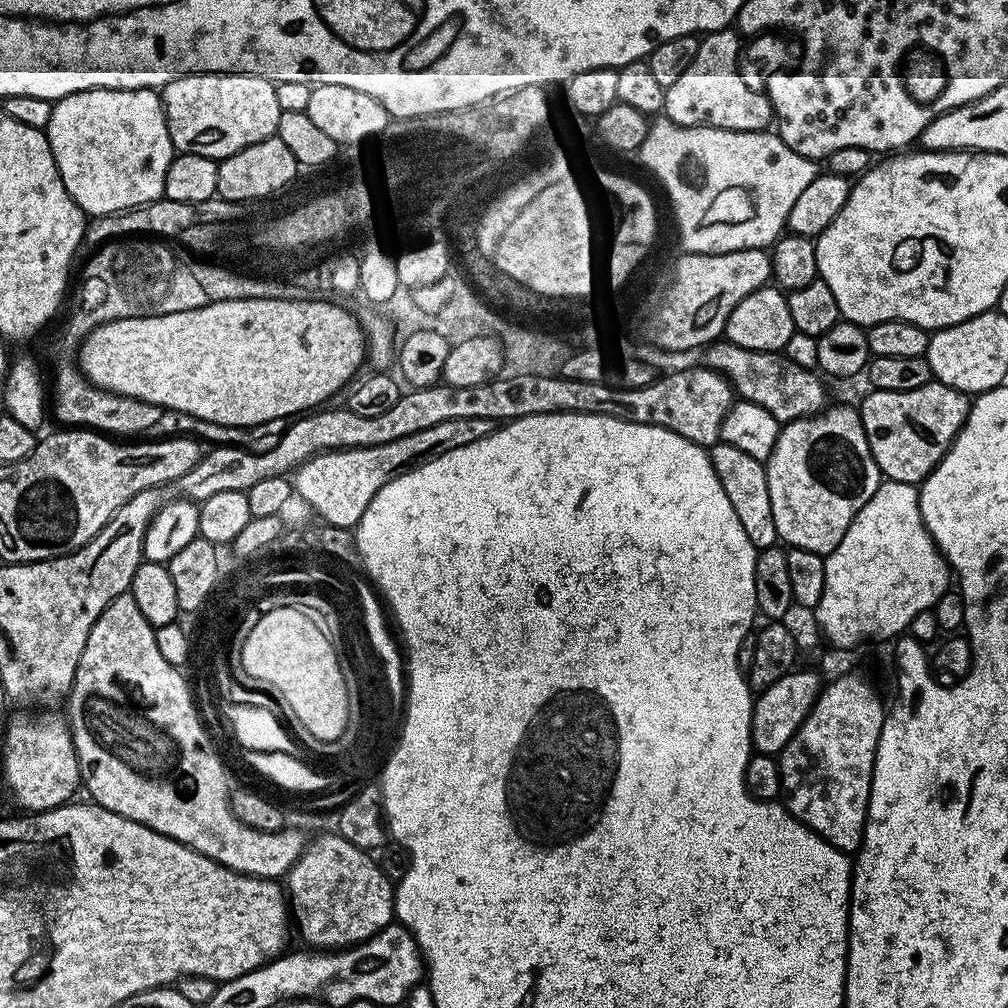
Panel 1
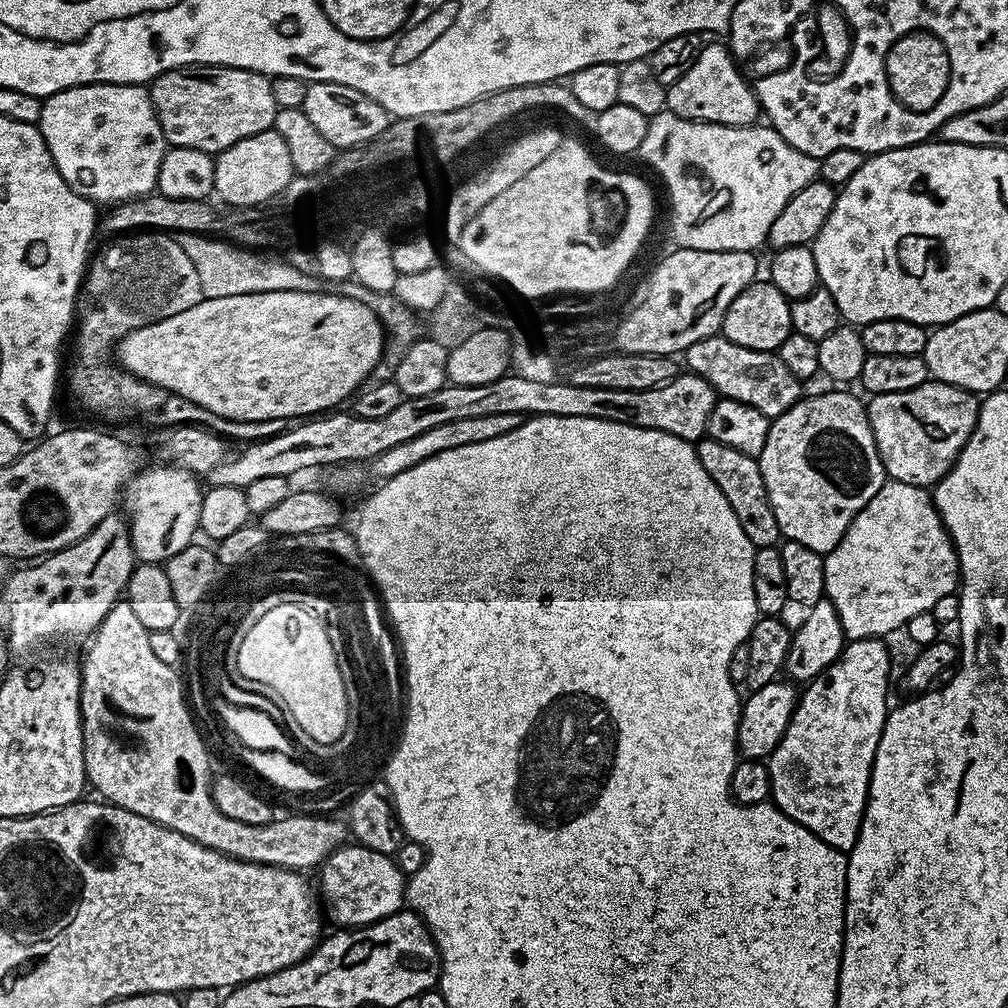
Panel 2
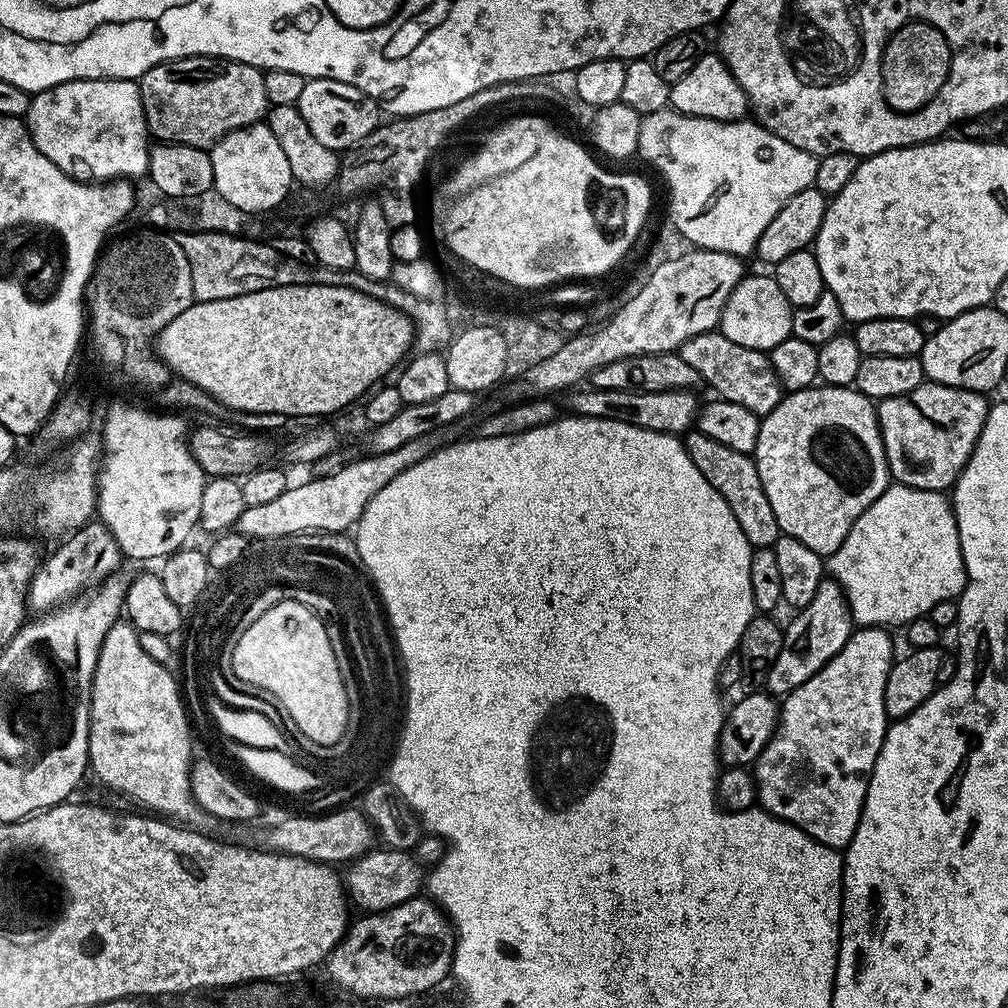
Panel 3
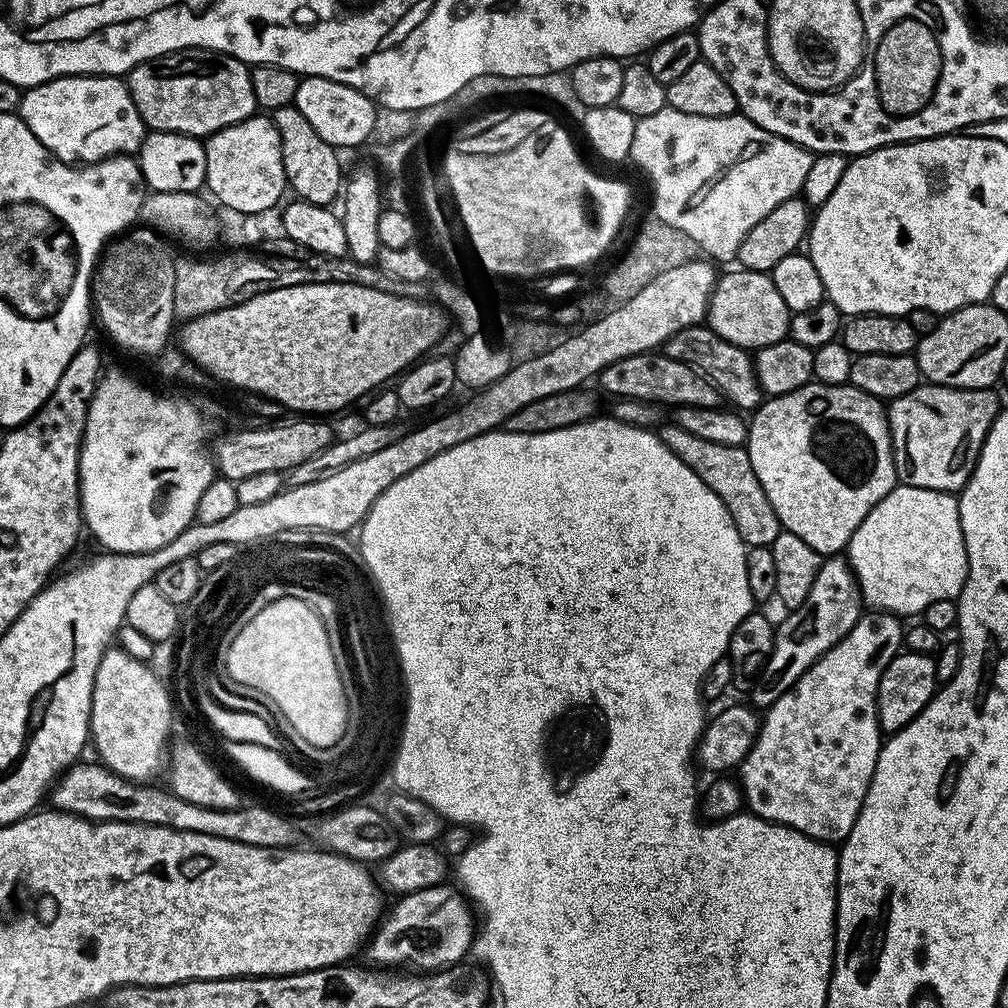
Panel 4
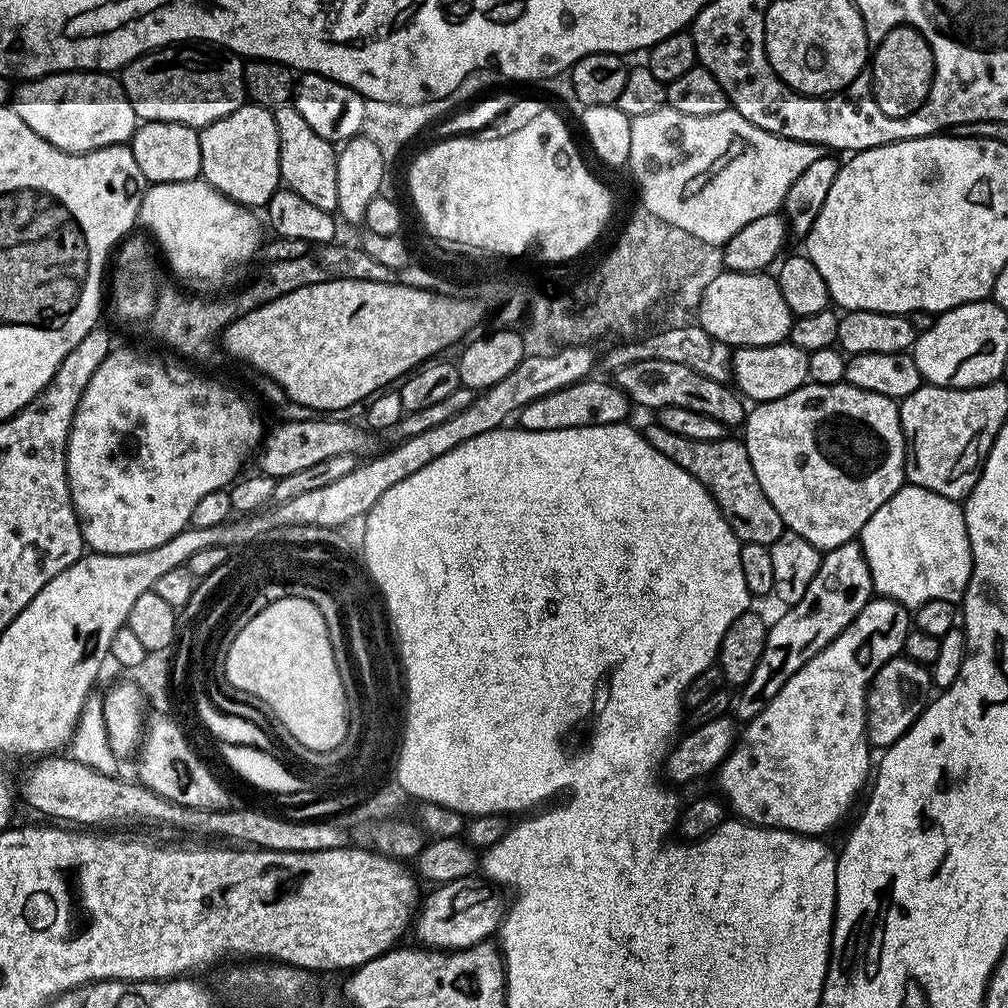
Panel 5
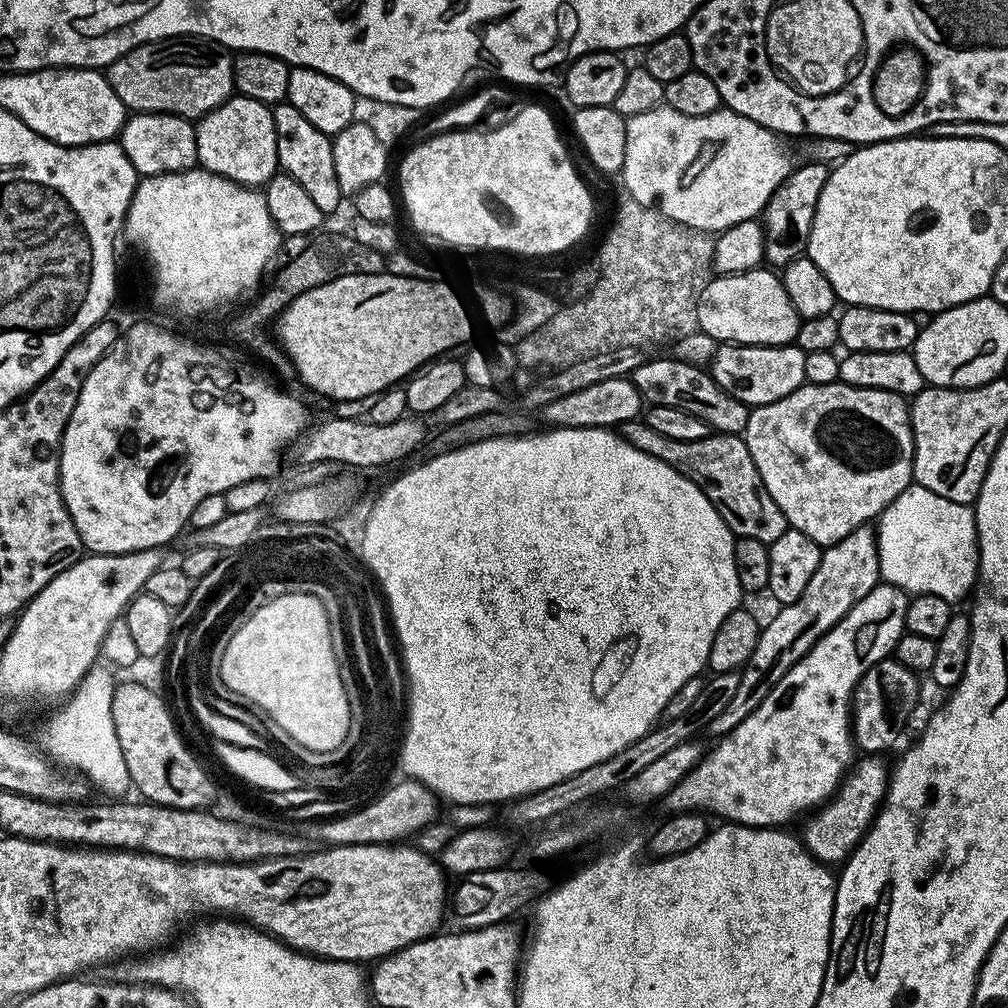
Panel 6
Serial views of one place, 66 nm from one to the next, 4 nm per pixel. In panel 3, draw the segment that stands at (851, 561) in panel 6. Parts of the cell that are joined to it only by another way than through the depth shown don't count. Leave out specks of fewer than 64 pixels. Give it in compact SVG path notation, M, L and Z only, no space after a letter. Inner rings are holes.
M825 578L818 586L818 594L810 598L810 606L799 609L793 616L796 617L784 628L782 650L774 666L770 666L768 675L767 691L776 698L787 696L789 692L802 686L802 682L818 674L818 670L822 670L822 666L826 666L826 662L830 662L830 658L834 658L834 654L838 654L838 650L846 646L849 636L854 631L848 599L845 598L839 584L831 578Z

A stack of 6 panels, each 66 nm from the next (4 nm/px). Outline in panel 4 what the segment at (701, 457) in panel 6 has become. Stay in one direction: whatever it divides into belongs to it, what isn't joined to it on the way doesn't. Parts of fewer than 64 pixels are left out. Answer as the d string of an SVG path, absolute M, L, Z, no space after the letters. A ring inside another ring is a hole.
M668 422L659 429L660 441L678 454L718 498L730 510L730 518L738 526L738 534L744 539L748 548L767 548L782 531L778 514L774 514L774 506L770 506L770 498L762 490L762 482L758 482L758 474L754 474L754 466L750 466L748 449L744 446L722 446L718 442L706 442L706 438L697 438L682 430L675 422Z

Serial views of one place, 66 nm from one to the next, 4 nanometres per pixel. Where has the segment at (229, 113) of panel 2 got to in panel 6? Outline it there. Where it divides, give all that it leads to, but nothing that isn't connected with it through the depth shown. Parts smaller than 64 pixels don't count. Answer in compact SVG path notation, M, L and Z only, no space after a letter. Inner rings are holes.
M173 38L171 40L156 40L152 44L143 44L109 64L106 75L114 94L122 98L125 109L129 113L161 112L185 116L187 120L197 121L210 110L222 106L234 95L234 56L222 44L203 38Z

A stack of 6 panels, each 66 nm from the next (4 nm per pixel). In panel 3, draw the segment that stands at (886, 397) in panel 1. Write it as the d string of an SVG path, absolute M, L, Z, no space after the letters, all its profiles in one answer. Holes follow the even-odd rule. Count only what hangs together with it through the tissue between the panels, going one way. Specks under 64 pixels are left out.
M925 382L910 394L898 394L876 404L880 437L891 479L931 492L951 489L962 474L988 417L989 397L968 388Z

